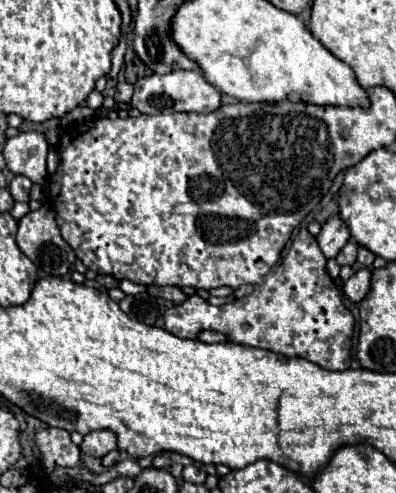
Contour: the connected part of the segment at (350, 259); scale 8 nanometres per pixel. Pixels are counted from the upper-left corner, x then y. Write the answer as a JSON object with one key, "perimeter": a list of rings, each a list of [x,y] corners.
{"perimeter":[[[350,240],[342,250],[340,254],[336,256],[336,262],[340,266],[354,266],[356,264],[356,254],[358,254],[358,244],[354,240]]]}

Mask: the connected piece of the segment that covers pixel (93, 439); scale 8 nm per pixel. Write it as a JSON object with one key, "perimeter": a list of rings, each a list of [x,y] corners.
{"perimeter":[[[94,430],[84,436],[84,442],[80,444],[80,448],[84,454],[102,458],[116,448],[116,434],[110,430]]]}

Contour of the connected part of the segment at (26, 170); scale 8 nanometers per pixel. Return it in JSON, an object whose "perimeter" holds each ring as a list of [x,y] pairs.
{"perimeter":[[[20,132],[14,138],[8,138],[4,144],[4,158],[8,168],[14,174],[22,174],[30,178],[34,184],[46,182],[46,154],[50,142],[42,132]]]}

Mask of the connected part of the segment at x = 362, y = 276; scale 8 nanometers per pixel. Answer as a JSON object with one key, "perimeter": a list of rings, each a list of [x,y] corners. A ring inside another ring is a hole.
{"perimeter":[[[362,268],[344,284],[344,294],[352,302],[360,302],[368,294],[368,288],[370,288],[370,270]]]}

